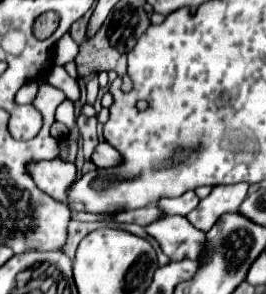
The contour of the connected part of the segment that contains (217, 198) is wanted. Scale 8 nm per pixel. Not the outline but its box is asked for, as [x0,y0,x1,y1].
[187,183,247,231]

